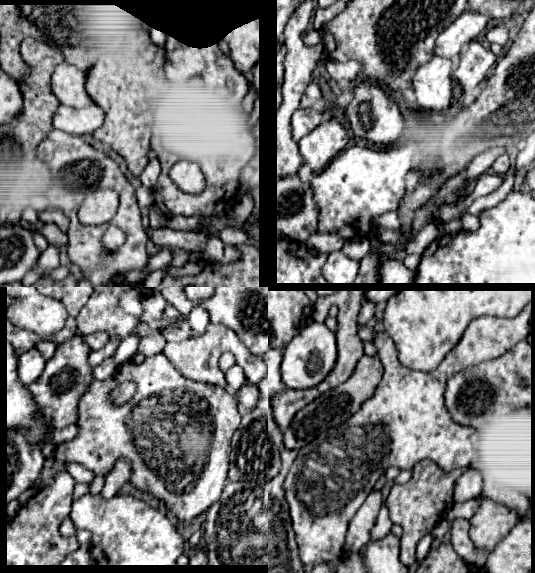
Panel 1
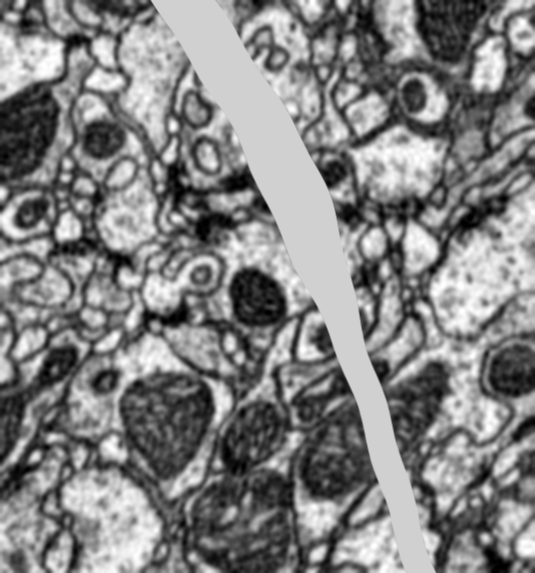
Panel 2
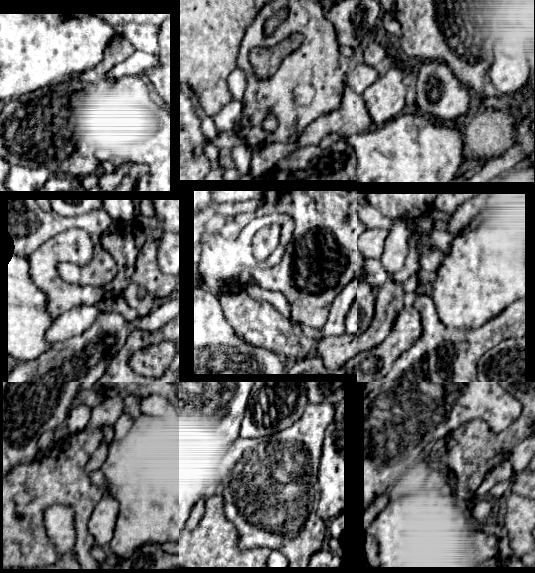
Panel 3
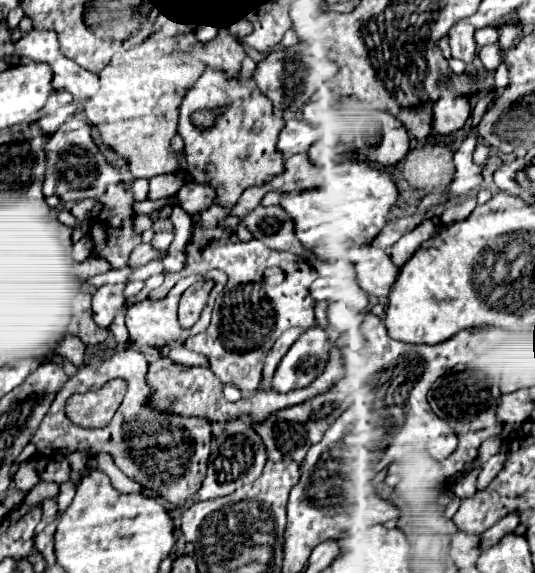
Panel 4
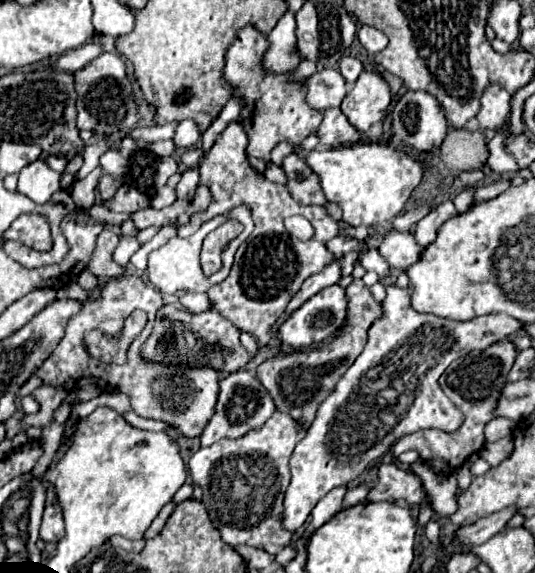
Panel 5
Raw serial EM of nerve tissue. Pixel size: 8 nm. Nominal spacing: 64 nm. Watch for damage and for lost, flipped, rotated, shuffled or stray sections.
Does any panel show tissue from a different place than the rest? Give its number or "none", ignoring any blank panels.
none

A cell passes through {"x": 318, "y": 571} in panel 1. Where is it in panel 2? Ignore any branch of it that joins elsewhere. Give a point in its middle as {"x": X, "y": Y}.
{"x": 319, "y": 553}

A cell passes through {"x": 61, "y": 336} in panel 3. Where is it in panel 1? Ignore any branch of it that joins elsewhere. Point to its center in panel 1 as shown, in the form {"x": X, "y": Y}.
{"x": 33, "y": 364}

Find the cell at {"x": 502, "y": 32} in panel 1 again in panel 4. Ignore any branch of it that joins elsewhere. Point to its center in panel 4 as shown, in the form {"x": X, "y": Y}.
{"x": 490, "y": 35}

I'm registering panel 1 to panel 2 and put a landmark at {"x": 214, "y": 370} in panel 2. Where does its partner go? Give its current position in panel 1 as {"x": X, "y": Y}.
{"x": 212, "y": 385}

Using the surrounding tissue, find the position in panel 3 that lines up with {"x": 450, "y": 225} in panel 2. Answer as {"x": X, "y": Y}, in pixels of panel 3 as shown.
{"x": 460, "y": 223}

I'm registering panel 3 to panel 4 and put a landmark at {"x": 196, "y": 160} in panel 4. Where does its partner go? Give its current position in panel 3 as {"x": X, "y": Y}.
{"x": 258, "y": 96}

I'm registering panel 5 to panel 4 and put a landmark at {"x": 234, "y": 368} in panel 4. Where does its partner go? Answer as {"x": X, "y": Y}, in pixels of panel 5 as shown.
{"x": 254, "y": 316}

